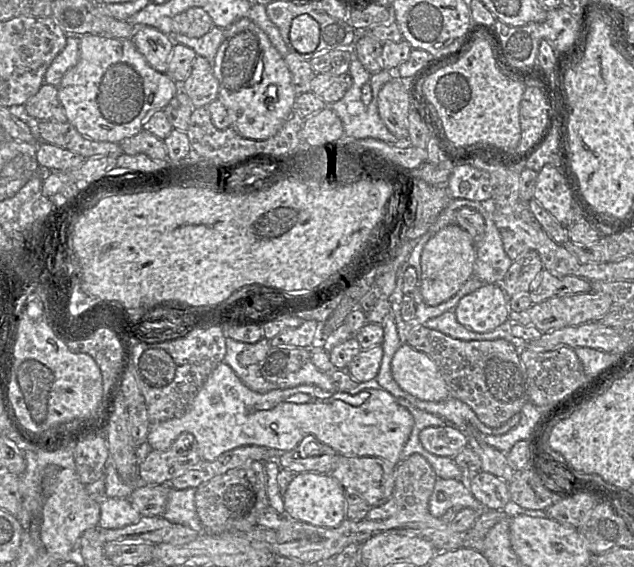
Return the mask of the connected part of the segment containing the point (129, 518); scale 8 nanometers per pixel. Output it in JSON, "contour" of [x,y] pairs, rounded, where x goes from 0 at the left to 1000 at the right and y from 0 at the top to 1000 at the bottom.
{"contour":[[[161,878],[151,882],[158,892],[155,928],[159,931],[194,931],[215,922],[224,912],[203,878]]]}

